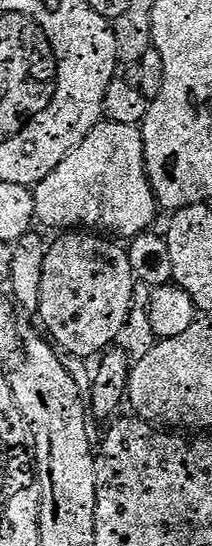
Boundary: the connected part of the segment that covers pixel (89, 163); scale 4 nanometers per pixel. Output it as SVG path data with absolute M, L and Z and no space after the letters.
M103 120L96 124L90 131L84 133L83 138L79 141L78 146L73 150L67 151L62 160L55 166L50 174L44 174L42 180L37 183L33 190L35 196L35 216L38 225L48 226L51 230L59 230L55 232L75 232L82 228L87 232L107 232L103 230L143 230L155 218L155 205L157 199L151 191L150 183L147 180L145 167L143 165L143 135L136 127L126 126L125 124L115 123L115 128L109 128L109 138L107 138L107 121Z

